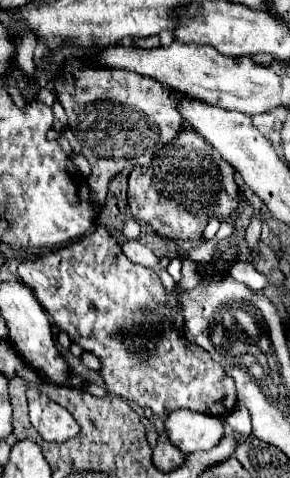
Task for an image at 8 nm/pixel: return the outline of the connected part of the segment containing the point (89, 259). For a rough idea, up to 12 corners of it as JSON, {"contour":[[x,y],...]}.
{"contour":[[99,224],[21,262],[107,390],[155,414],[223,416],[233,380]]}

